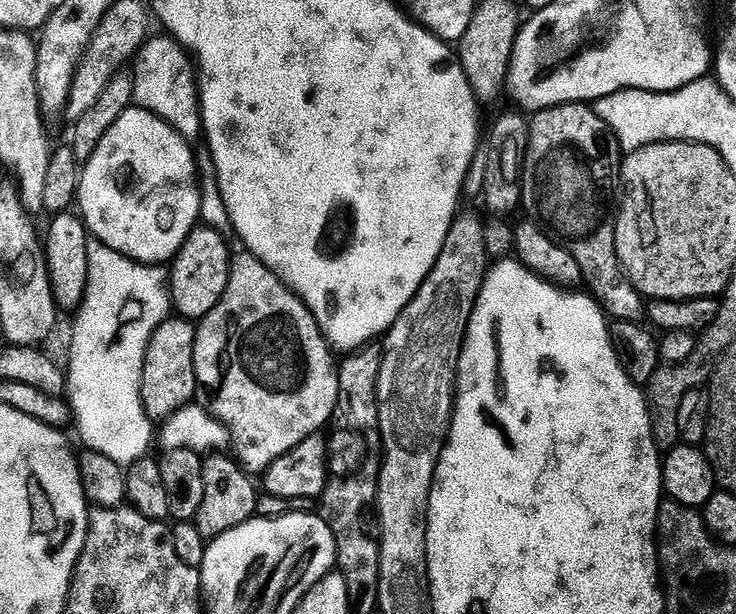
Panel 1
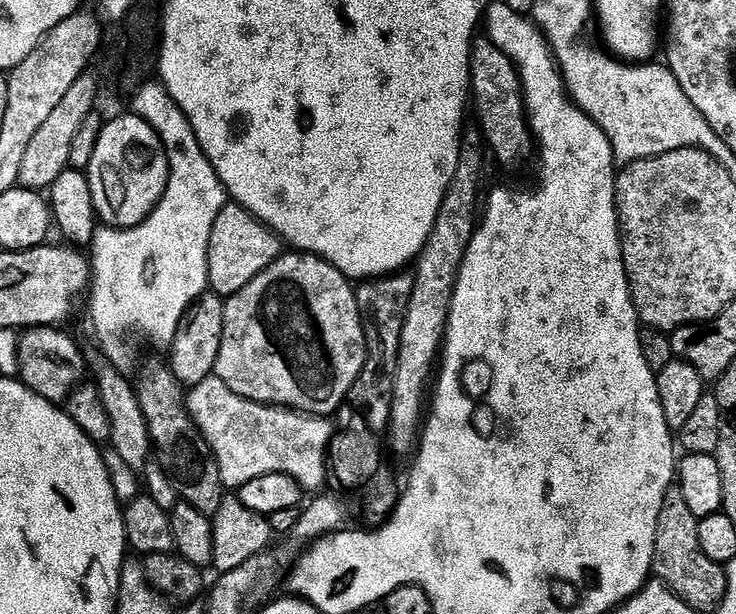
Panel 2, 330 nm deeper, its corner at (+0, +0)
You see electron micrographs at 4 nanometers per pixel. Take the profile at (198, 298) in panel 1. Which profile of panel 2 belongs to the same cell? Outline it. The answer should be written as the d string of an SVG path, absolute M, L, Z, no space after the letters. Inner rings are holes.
M247 214L239 215L225 215L223 218L217 219L206 241L208 284L213 288L212 292L220 298L227 298L235 292L243 290L258 273L264 271L278 256L278 251L276 252L277 237L268 234L264 240L265 229L261 227L256 217Z

